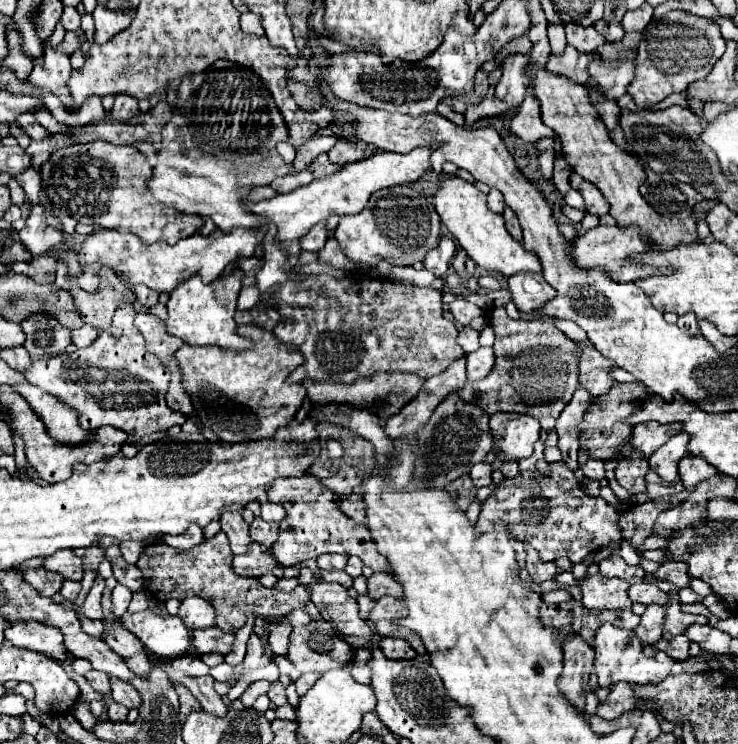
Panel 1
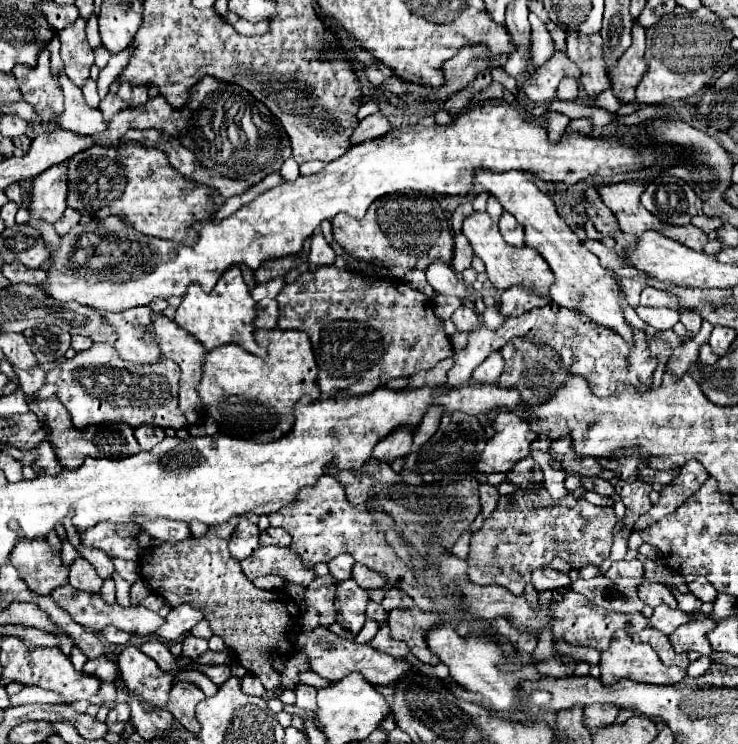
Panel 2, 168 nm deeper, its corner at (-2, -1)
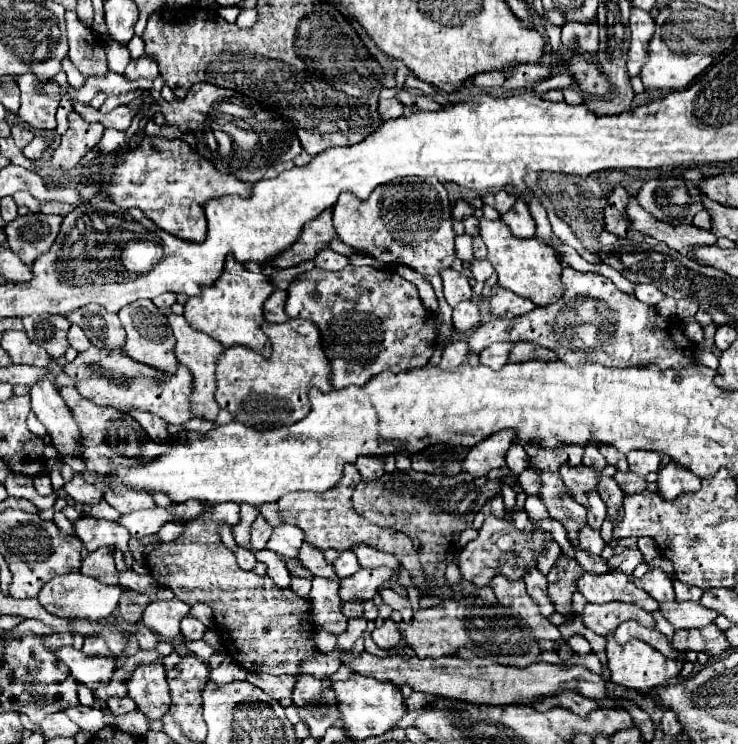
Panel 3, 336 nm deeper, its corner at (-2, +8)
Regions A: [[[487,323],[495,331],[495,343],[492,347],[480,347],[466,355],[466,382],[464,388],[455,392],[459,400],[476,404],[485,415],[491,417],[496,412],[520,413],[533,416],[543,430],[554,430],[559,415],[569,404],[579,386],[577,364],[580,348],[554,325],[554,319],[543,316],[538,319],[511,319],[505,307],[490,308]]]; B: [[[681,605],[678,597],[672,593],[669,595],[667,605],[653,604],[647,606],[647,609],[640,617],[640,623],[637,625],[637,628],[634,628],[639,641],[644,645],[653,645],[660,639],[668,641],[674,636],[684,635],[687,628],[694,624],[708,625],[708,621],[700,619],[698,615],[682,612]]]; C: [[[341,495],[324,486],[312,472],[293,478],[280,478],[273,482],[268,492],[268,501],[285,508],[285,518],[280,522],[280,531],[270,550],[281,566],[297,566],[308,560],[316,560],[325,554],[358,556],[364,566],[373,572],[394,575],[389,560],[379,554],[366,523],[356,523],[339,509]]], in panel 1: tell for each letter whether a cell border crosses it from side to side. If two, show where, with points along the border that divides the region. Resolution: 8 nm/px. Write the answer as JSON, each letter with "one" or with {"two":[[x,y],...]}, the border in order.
{"A":{"two":[[492,347],[494,356],[492,370],[487,376],[468,381]]},"B":{"two":[[666,605],[664,622],[662,638]]},"C":"one"}

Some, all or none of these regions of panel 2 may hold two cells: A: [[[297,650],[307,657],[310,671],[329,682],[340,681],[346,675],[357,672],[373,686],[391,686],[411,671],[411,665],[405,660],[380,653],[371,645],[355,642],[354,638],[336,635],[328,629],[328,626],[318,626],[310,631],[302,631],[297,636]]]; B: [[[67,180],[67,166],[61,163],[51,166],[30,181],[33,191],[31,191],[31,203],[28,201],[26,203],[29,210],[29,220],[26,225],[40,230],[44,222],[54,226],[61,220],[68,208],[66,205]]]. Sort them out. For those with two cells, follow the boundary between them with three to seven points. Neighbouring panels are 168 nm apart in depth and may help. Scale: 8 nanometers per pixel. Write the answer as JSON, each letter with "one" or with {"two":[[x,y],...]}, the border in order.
{"A":"one","B":"one"}

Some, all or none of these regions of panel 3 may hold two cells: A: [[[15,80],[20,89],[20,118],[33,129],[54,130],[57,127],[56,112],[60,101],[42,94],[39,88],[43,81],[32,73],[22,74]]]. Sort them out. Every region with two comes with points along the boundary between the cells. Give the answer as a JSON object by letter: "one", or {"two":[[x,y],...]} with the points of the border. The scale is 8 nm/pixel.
{"A":"one"}

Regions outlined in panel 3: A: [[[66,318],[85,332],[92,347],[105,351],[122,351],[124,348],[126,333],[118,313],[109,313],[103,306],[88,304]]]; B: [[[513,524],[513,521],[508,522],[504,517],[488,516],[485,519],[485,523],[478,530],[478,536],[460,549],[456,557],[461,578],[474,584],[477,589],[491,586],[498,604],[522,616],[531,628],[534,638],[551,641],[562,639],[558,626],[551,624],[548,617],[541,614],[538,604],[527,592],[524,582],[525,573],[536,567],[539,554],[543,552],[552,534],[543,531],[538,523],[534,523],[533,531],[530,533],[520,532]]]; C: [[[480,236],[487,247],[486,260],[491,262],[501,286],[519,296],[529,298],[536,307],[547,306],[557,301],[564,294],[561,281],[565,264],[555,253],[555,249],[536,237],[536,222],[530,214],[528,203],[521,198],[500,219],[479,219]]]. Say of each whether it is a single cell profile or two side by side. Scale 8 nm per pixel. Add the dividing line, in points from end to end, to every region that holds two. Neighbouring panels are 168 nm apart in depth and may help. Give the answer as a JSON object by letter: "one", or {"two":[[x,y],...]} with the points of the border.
{"A":"one","B":{"two":[[523,579],[510,578],[499,573],[490,580],[489,584]]},"C":{"two":[[500,218],[515,236],[524,238],[535,237]]}}

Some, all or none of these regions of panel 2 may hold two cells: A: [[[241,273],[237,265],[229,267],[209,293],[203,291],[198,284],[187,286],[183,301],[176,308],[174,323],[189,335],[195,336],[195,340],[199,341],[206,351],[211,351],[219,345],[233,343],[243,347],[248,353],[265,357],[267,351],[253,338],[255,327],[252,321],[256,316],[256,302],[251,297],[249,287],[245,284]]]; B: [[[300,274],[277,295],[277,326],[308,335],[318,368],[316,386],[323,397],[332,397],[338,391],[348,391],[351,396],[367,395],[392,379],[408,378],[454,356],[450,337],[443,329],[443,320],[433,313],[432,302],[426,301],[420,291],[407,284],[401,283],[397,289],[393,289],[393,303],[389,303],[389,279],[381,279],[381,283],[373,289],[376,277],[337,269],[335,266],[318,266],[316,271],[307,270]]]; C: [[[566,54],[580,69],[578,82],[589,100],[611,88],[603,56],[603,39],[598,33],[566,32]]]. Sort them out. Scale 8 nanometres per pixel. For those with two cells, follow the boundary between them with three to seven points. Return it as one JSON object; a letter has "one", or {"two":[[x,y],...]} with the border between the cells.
{"A":"one","B":"one","C":"one"}

